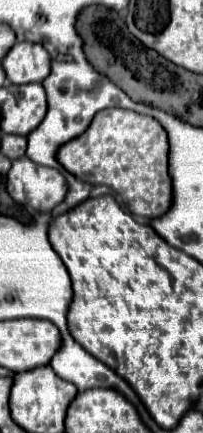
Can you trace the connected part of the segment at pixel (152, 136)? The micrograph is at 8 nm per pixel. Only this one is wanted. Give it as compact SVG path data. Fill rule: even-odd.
M113 107L99 111L87 131L63 143L55 157L77 179L89 185L99 183L115 189L133 215L155 219L167 213L171 205L167 155L167 133L153 117Z

